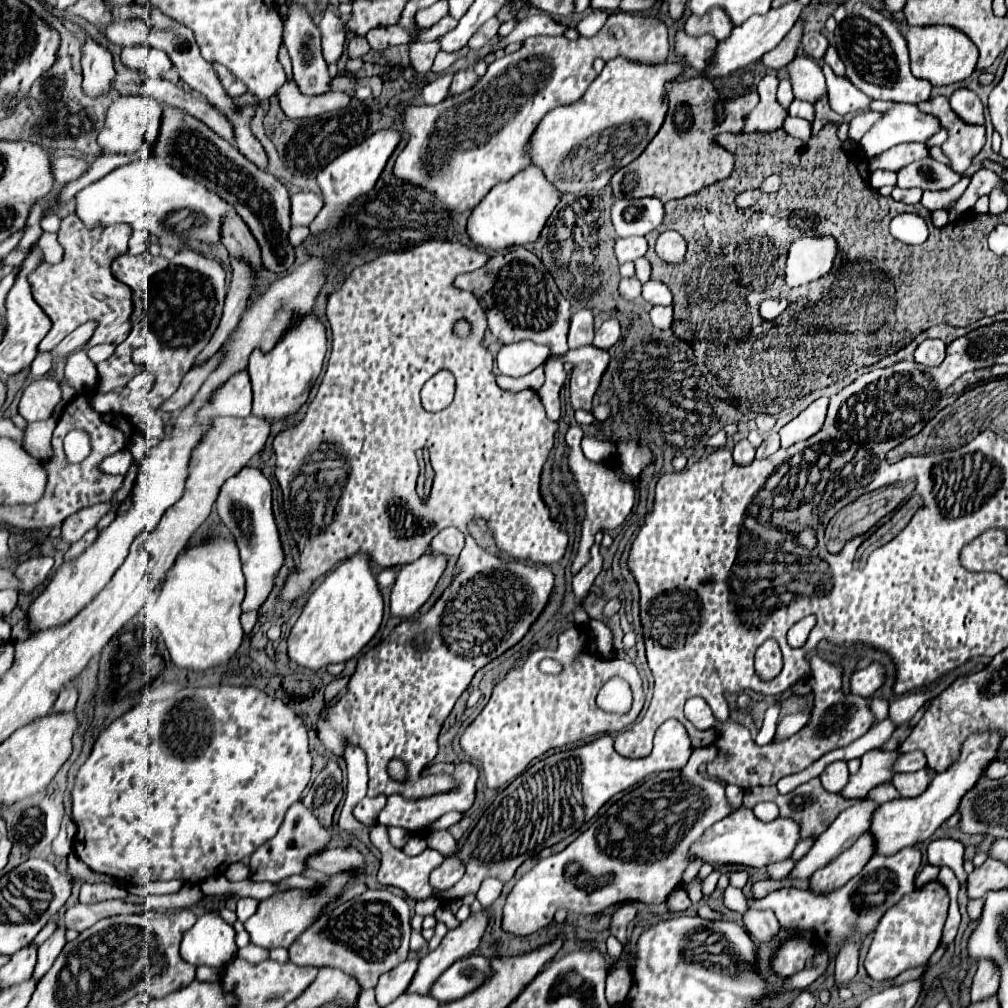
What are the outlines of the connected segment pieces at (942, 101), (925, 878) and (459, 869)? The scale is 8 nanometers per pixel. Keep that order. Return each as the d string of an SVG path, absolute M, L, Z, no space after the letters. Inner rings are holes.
M935 96L921 102L919 110L937 114L937 118L941 118L943 128L949 132L948 140L941 146L941 150L949 158L951 169L963 174L969 168L973 156L985 144L985 126L963 122L951 110L949 100L945 96Z
M927 864L927 866L923 866L923 870L919 872L919 876L917 876L917 880L915 880L915 886L921 888L921 886L925 886L927 882L935 880L937 876L939 876L939 868L933 866L933 864Z
M453 858L453 860L447 860L441 866L437 866L431 872L429 882L437 890L445 890L445 888L451 888L455 882L459 882L463 874L465 874L465 866L457 858Z

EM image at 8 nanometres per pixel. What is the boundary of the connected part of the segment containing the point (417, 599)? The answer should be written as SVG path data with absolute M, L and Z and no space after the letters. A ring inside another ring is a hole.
M425 554L409 564L403 564L391 590L391 616L411 618L431 596L445 566L447 558L435 554Z

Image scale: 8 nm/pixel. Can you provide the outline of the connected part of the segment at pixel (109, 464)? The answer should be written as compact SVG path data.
M123 450L123 454L119 456L109 456L105 458L105 462L101 462L101 468L109 474L125 474L129 470L129 464L133 462L133 454L131 450Z

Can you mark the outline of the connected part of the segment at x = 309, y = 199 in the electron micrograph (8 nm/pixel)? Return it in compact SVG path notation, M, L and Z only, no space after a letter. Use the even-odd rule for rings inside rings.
M297 192L291 196L291 224L293 226L309 226L309 222L317 216L323 202L315 192Z

